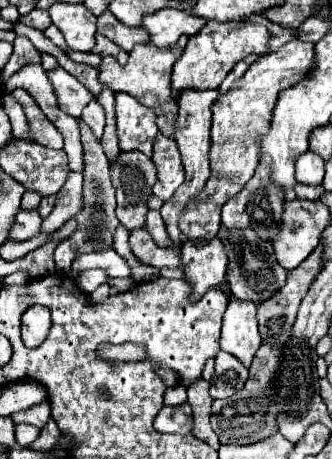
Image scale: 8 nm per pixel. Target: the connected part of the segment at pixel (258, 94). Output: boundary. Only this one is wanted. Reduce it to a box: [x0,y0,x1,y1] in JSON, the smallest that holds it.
[180,40,314,242]

